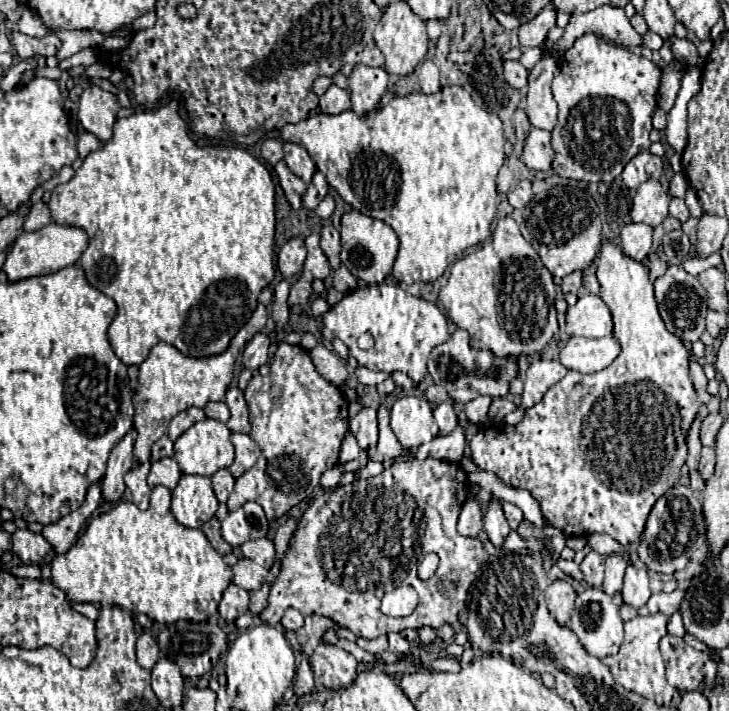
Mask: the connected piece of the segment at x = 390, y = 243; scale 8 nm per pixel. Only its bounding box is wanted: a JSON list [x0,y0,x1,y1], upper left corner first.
[341,210,399,284]

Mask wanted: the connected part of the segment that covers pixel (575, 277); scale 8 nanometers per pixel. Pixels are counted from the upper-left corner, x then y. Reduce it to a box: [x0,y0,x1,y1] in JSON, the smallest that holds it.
[561,271,582,294]

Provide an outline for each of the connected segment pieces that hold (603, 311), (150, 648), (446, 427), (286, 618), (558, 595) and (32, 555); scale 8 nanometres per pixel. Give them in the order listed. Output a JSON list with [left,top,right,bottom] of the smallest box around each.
[[565,294,613,336],[137,630,159,670],[433,404,457,434],[281,608,303,630],[545,580,577,626],[13,530,51,562]]

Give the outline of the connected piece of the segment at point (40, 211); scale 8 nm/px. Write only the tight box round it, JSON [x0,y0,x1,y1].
[23,200,51,232]

